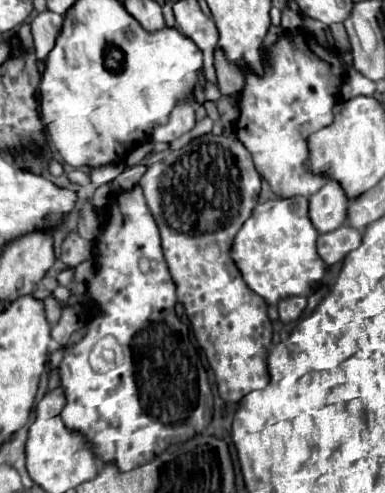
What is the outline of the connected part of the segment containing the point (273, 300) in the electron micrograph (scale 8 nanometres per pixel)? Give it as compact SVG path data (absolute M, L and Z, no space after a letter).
M279 197L259 203L233 239L231 259L241 271L247 287L269 305L277 305L285 297L307 295L325 273L325 263L315 247L319 233L309 223L307 205L307 197Z

